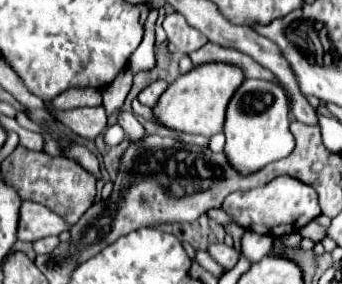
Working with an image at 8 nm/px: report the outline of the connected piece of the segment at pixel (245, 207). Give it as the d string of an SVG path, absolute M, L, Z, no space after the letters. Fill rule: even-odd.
M288 175L276 177L270 183L256 189L230 193L222 203L222 209L228 211L228 215L232 215L232 219L244 229L260 233L260 235L270 235L270 237L280 237L280 235L298 231L320 215L316 191Z

